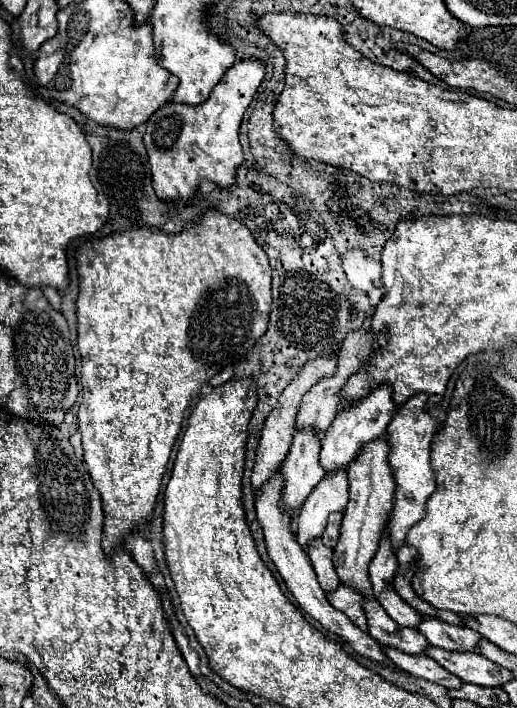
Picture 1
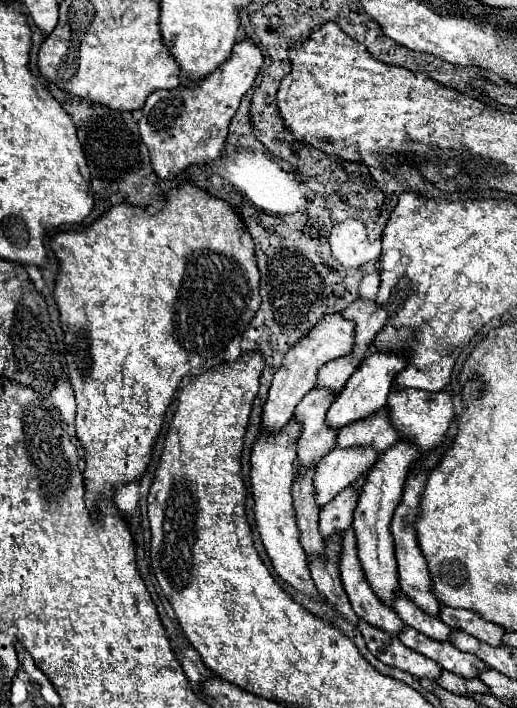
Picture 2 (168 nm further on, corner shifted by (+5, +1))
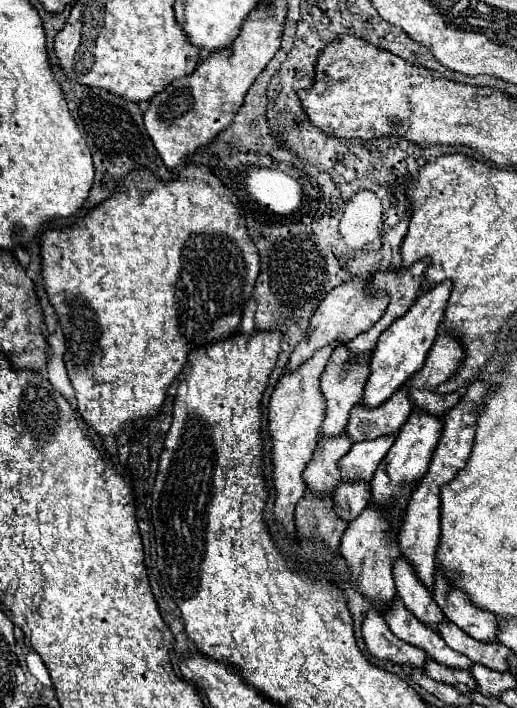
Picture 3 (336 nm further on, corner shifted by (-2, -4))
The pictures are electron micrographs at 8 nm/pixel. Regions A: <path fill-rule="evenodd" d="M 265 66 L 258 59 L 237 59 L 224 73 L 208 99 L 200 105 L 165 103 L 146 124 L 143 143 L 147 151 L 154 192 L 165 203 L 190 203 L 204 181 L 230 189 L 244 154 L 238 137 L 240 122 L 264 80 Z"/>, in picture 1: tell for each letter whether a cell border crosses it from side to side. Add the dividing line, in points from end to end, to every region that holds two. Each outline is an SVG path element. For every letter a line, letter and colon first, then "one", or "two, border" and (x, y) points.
A: one

